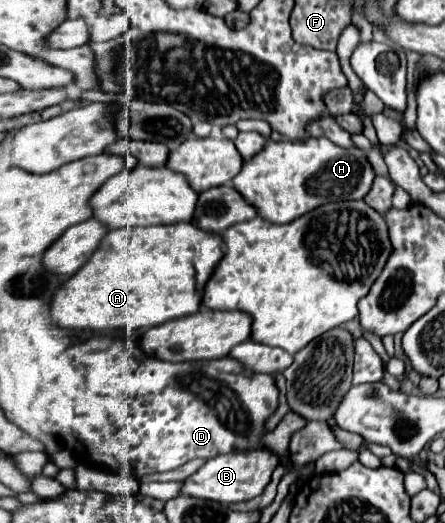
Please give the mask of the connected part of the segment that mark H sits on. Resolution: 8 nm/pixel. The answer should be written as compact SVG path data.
M319 136L301 142L269 142L259 154L243 164L239 176L233 178L233 184L257 206L261 218L275 224L287 224L327 202L363 200L371 190L373 178L375 170L361 148L341 148L329 138Z

